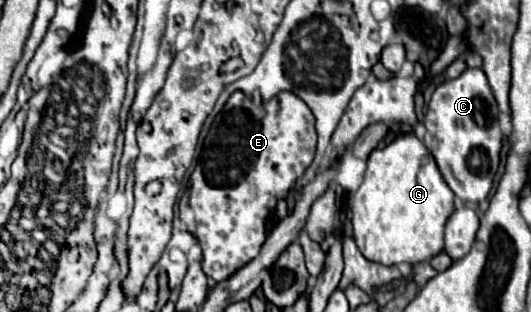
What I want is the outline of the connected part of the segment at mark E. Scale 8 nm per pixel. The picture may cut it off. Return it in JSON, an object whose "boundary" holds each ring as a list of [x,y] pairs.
{"boundary":[[[236,90],[222,112],[214,118],[204,142],[204,152],[190,176],[190,188],[180,198],[180,220],[188,226],[204,252],[202,270],[214,282],[226,280],[238,268],[248,264],[266,240],[266,220],[274,214],[276,202],[286,198],[294,182],[312,164],[316,152],[316,120],[310,108],[294,92],[284,90],[278,96],[262,102],[258,108],[250,96]]]}

